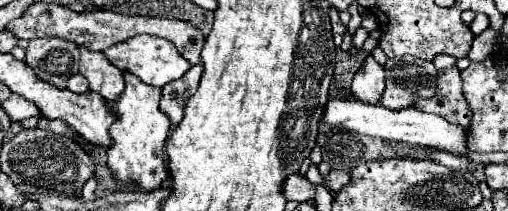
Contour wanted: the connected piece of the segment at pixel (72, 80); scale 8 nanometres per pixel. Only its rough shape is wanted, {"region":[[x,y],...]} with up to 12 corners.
{"region":[[81,73],[69,77],[67,89],[73,93],[89,91]]}

